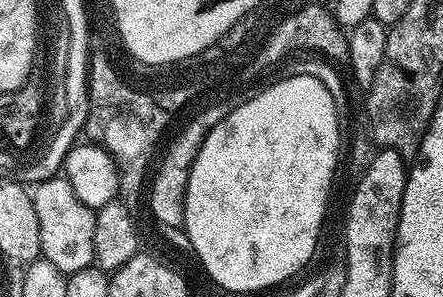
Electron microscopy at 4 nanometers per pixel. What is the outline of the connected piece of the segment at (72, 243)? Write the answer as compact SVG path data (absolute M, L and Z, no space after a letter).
M54 176L38 181L31 190L33 203L35 204L35 216L39 219L39 240L41 241L41 257L45 258L59 272L66 276L79 272L79 268L87 268L94 265L93 240L95 238L96 213L79 196L75 196L75 188L63 176Z

